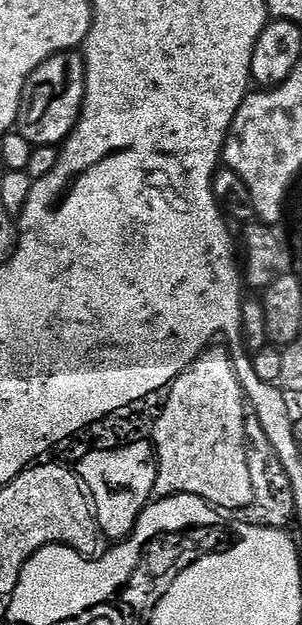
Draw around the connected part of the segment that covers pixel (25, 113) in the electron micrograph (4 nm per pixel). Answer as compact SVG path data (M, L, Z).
M76 50L50 56L29 76L24 85L20 111L16 117L18 133L26 136L33 147L55 146L72 135L84 106L84 55Z

